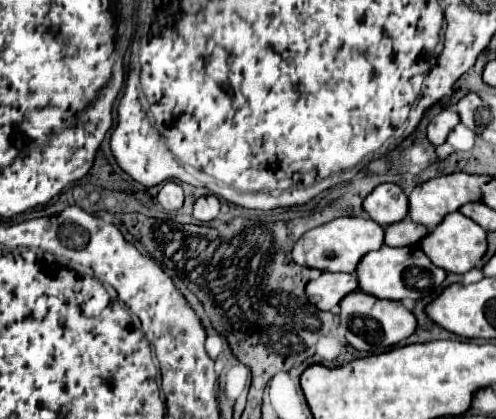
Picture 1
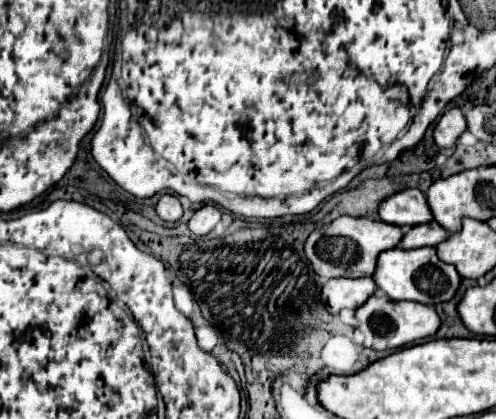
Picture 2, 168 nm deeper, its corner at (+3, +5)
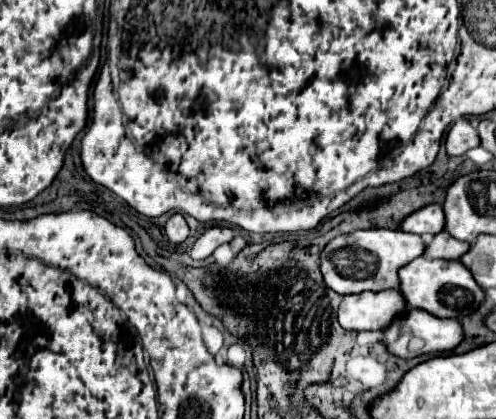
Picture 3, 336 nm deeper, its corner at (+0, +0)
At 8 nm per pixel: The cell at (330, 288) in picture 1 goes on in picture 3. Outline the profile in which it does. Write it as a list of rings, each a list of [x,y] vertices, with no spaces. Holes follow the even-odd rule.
[[[398,290],[362,292],[342,296],[338,306],[338,322],[346,330],[382,330],[392,318],[406,312],[406,302]]]

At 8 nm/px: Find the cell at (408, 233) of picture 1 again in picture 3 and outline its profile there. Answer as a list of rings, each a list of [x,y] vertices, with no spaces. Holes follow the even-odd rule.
[[[442,230],[428,240],[424,258],[428,258],[428,260],[432,260],[432,258],[458,260],[468,248],[470,248],[468,242],[458,242],[456,238],[450,238],[450,234],[446,234],[446,230]]]

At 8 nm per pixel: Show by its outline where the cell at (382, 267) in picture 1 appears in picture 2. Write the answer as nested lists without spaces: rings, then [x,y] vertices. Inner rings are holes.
[[[421,247],[421,249],[389,249],[379,255],[377,261],[377,273],[375,273],[375,283],[381,291],[385,291],[393,301],[417,301],[425,305],[437,305],[451,301],[455,293],[459,291],[461,277],[453,265],[443,263],[437,257],[435,247]]]

